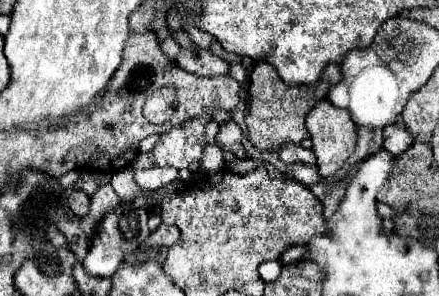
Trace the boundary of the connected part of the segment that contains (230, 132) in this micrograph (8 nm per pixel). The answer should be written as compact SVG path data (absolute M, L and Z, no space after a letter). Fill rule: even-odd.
M228 120L220 124L220 132L214 138L214 144L222 150L234 152L238 158L246 158L246 150L242 146L242 130L234 120Z

